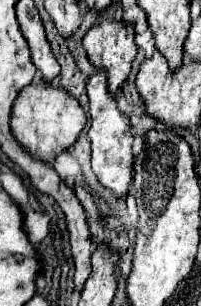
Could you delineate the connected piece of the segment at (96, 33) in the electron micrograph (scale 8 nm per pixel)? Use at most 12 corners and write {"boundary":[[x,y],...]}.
{"boundary":[[98,16],[84,36],[116,92],[136,56],[134,26]]}

